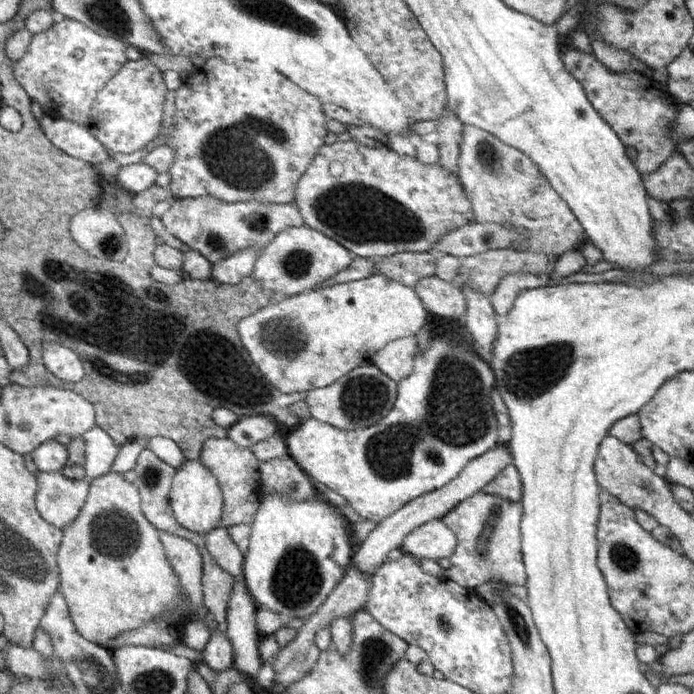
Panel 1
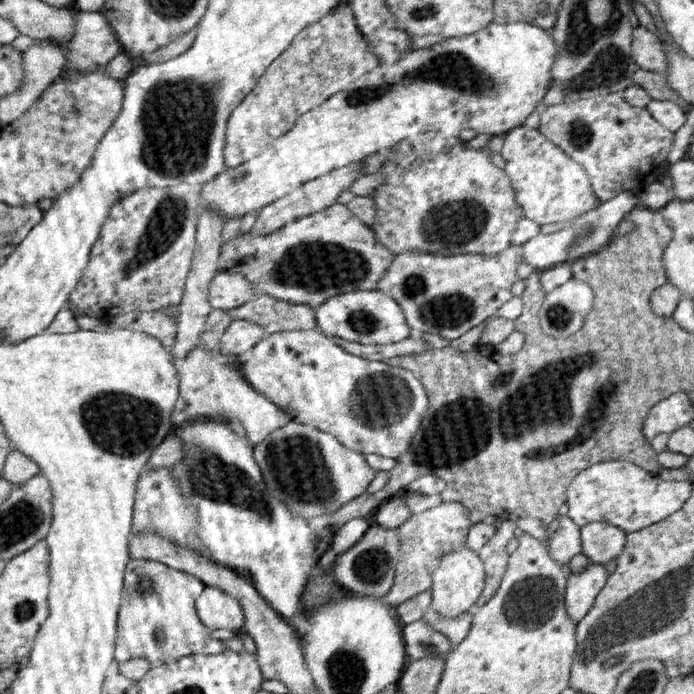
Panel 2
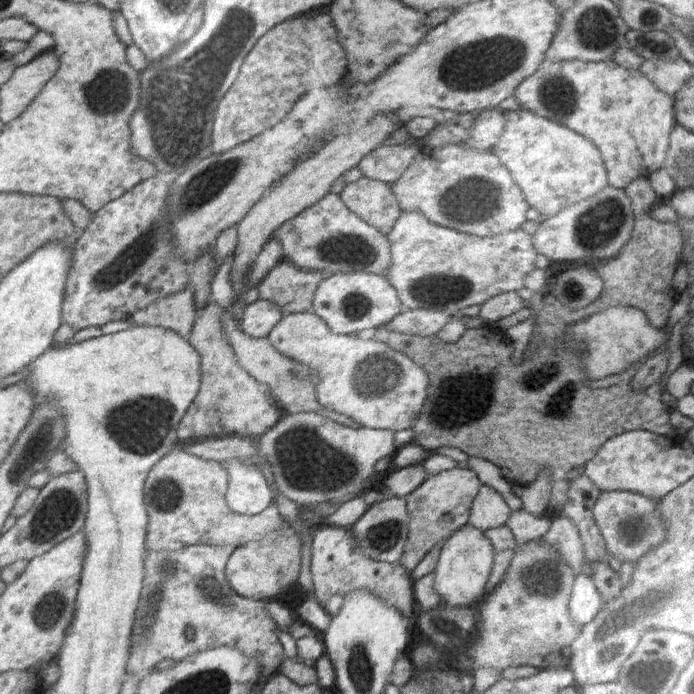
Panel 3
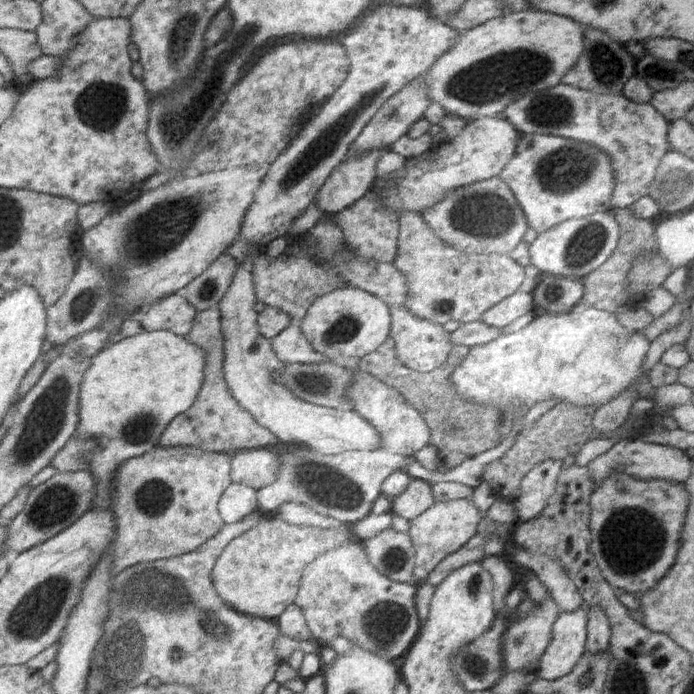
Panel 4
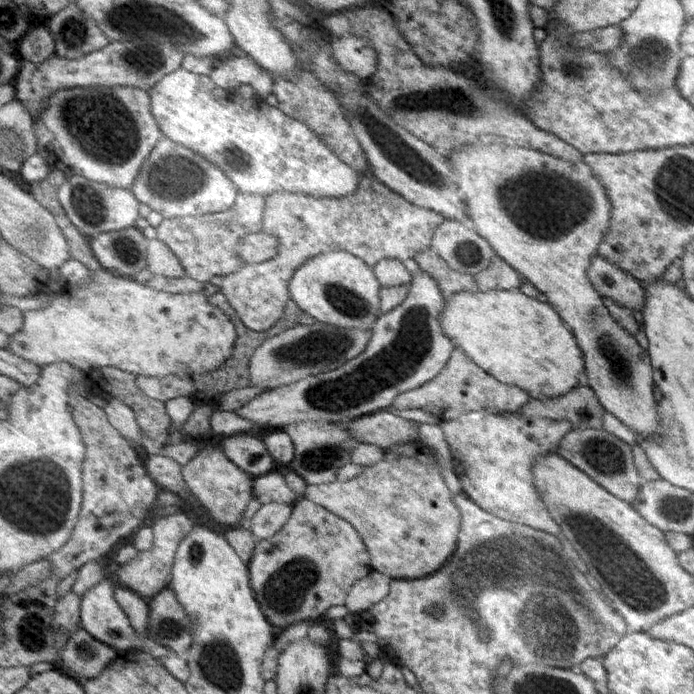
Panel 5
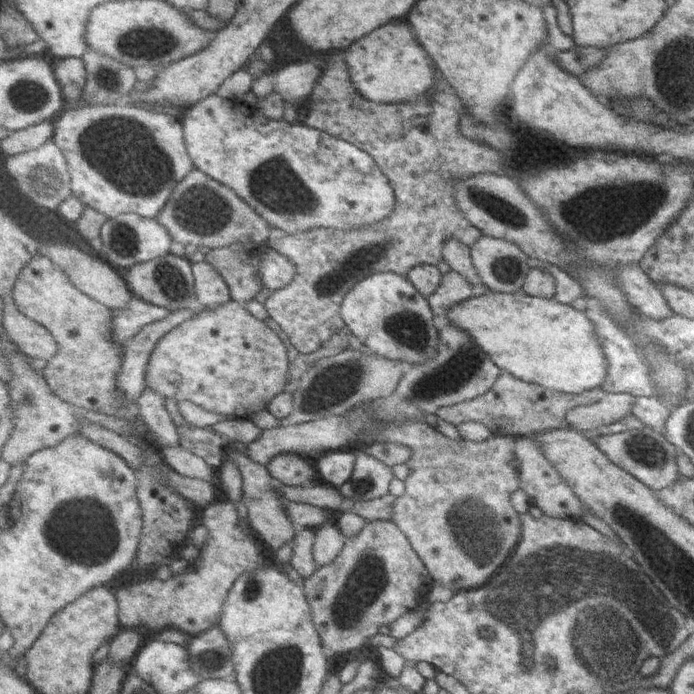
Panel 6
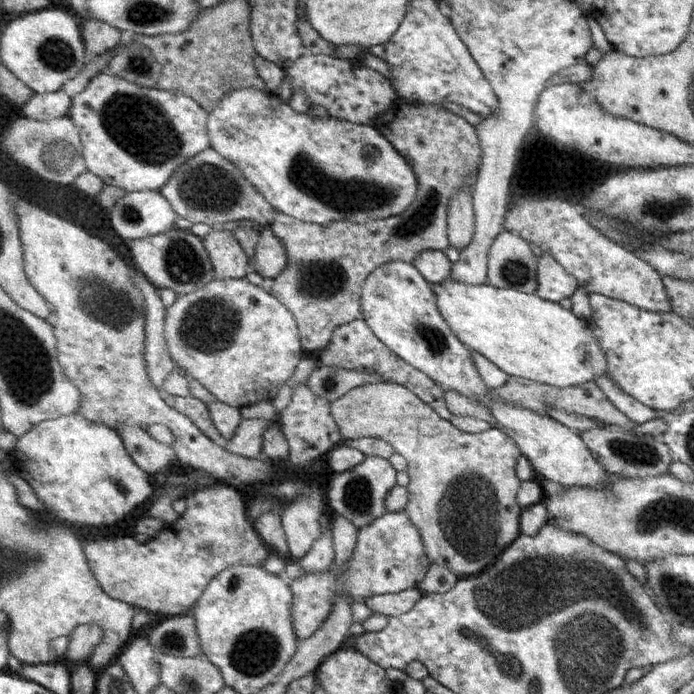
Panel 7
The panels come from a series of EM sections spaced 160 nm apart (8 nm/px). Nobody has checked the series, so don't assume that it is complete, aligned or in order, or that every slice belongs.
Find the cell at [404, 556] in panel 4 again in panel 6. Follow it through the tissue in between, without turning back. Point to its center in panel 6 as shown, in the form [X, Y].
[329, 542]

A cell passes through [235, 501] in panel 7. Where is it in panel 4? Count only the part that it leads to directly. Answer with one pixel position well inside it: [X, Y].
[503, 578]

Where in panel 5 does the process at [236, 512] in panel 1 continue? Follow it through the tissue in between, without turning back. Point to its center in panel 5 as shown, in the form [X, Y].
[224, 492]

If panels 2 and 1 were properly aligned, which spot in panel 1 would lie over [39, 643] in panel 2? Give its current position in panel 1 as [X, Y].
[608, 592]

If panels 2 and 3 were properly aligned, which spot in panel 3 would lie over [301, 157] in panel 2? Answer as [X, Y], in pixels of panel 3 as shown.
[295, 143]

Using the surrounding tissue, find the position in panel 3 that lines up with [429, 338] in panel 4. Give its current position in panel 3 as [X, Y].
[431, 320]

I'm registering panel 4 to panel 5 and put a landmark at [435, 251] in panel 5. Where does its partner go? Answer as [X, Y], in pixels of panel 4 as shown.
[234, 291]

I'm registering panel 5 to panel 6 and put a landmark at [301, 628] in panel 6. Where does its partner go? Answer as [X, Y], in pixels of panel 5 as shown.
[245, 607]

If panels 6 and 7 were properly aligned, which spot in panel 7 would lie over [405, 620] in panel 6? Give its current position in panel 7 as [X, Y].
[391, 610]

